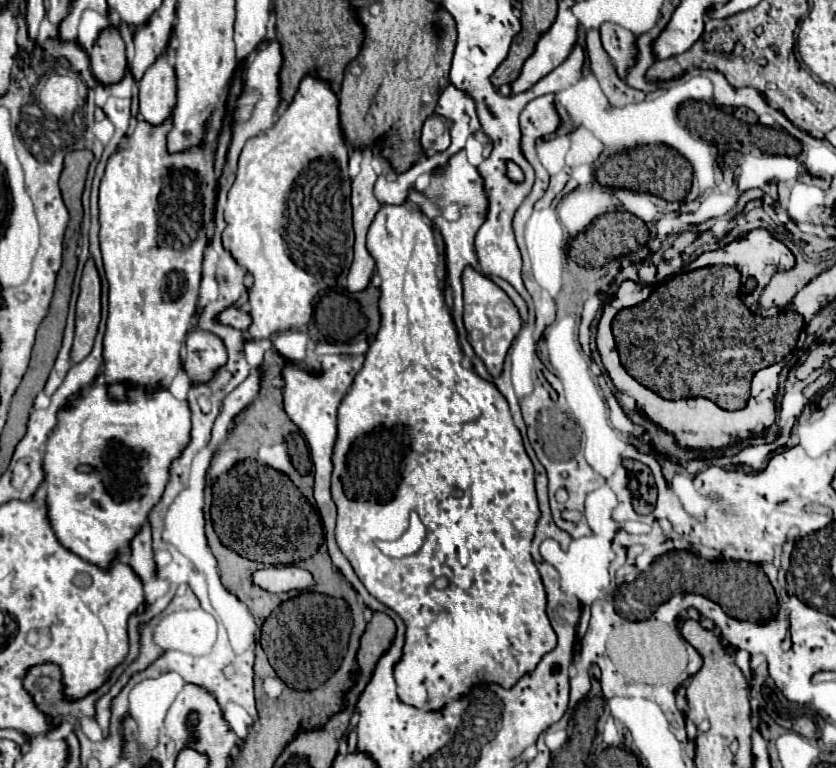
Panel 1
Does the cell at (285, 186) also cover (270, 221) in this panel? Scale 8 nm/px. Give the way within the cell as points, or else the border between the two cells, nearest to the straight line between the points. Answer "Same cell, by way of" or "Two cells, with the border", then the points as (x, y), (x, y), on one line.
Same cell, by way of (273, 202)

